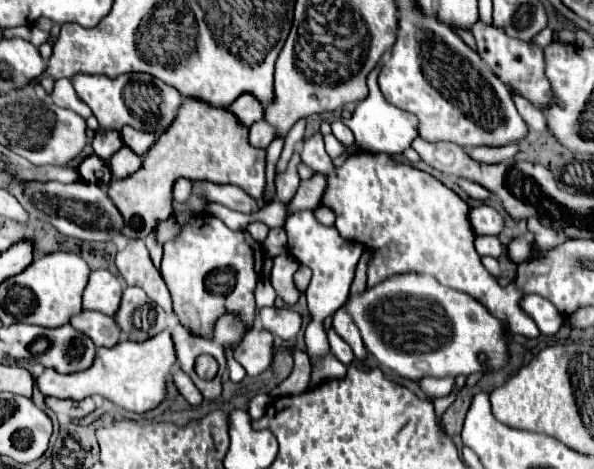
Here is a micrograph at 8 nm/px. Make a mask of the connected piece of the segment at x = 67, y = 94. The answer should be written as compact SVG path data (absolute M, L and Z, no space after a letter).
M59 79L55 83L55 89L51 93L51 99L53 99L55 105L65 107L65 109L71 109L77 115L81 115L83 119L87 119L91 115L91 109L77 97L77 93L75 93L75 89L73 89L73 85L71 85L69 79Z

